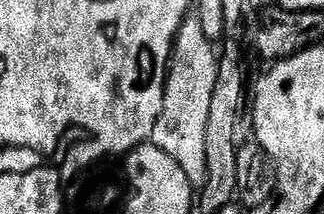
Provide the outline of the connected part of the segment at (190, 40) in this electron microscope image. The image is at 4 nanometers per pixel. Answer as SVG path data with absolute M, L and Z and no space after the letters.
M194 16L185 18L172 43L172 60L168 78L164 81L164 99L158 124L154 124L151 145L162 148L166 156L178 160L178 168L186 172L193 187L203 187L206 180L206 123L210 117L210 103L214 97L214 83L218 80L220 60L217 47L202 32L202 24Z

